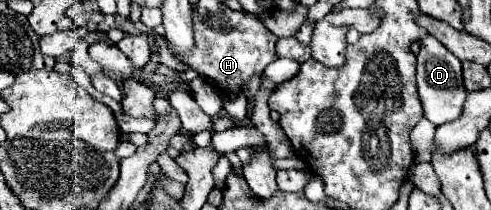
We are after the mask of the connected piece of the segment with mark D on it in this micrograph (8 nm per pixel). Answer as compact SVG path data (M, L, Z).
M425 36L419 40L417 54L417 90L423 102L425 118L435 126L457 120L465 102L465 86L461 86L461 62L433 36Z

